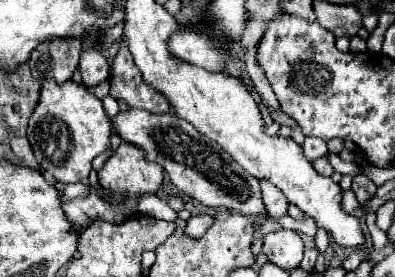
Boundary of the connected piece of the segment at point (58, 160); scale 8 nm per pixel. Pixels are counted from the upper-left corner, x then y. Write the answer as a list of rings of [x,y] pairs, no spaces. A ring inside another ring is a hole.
[[[48,80],[42,84],[38,104],[28,120],[28,140],[40,168],[56,182],[88,182],[92,160],[108,148],[110,134],[112,122],[106,116],[102,102],[92,96],[84,84],[76,84],[72,80],[64,84]]]

